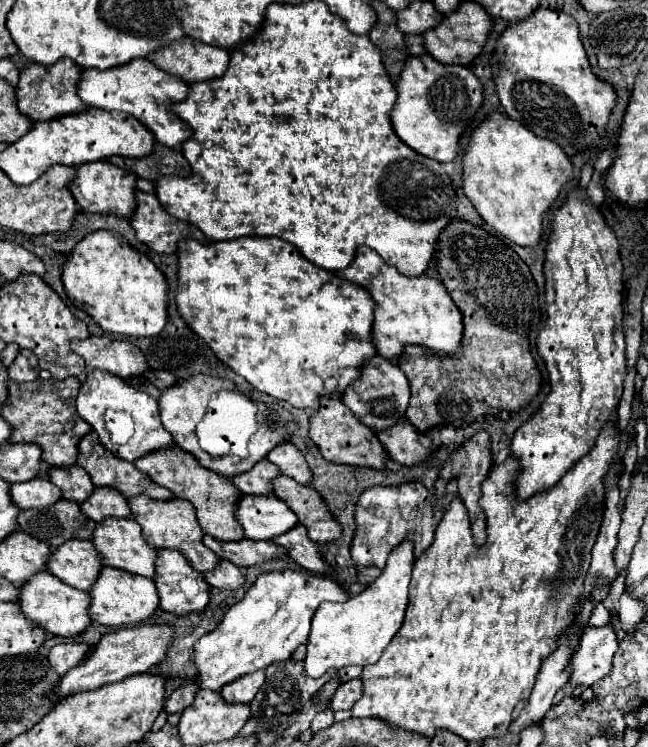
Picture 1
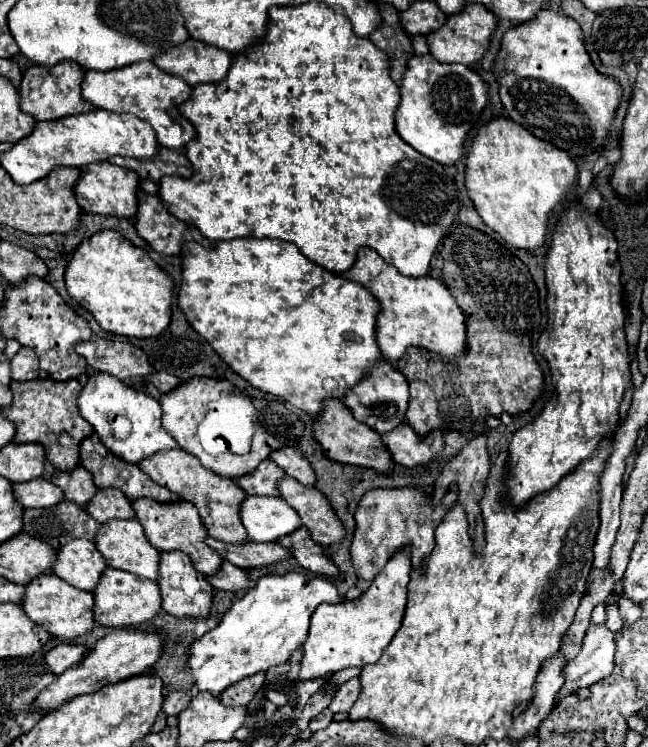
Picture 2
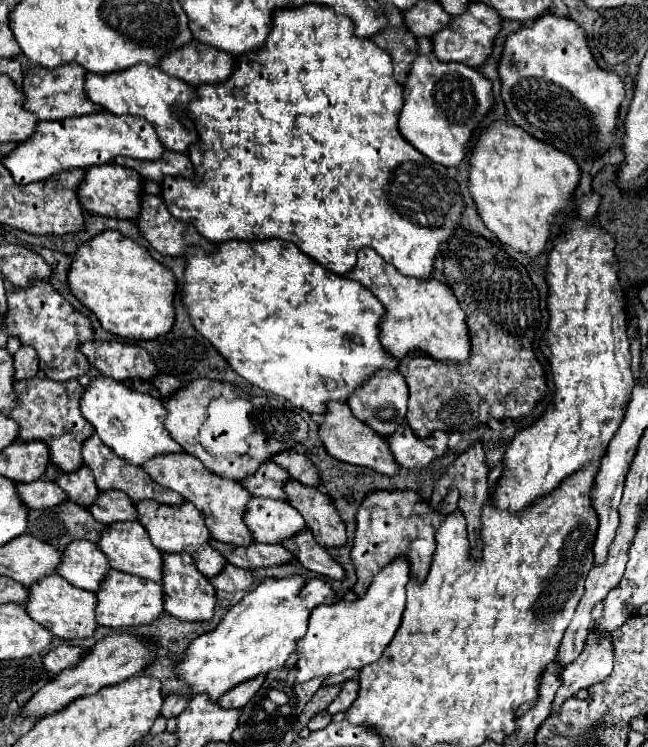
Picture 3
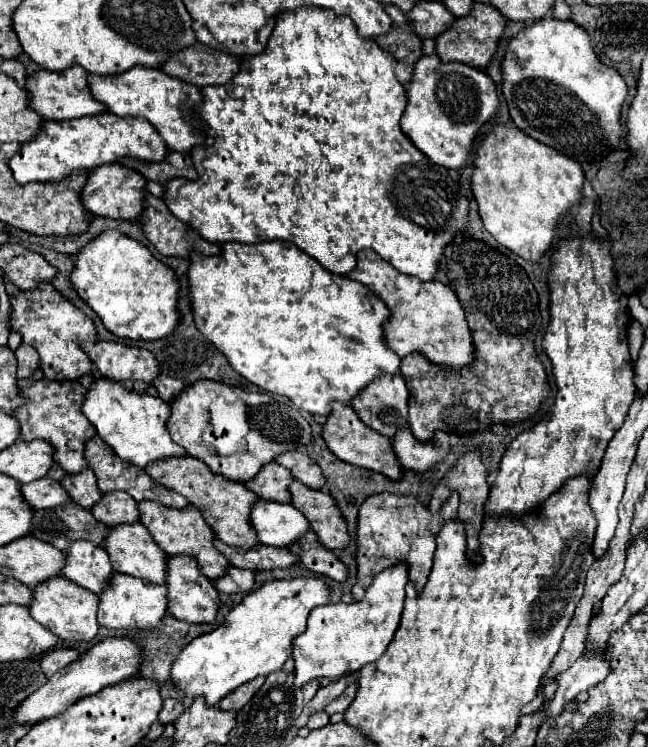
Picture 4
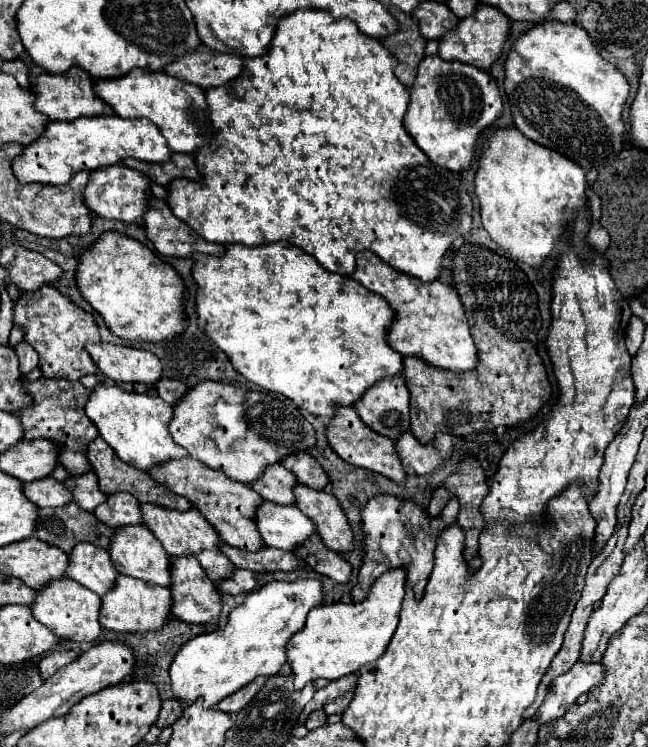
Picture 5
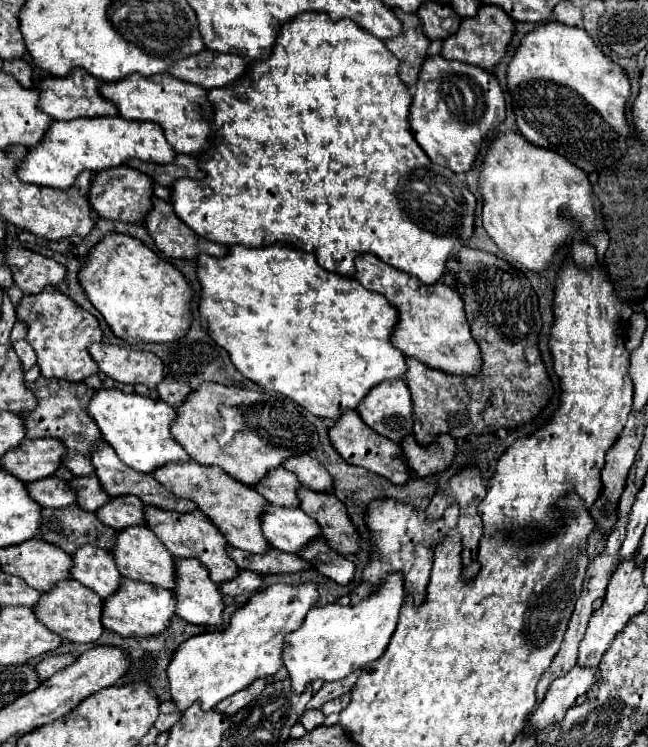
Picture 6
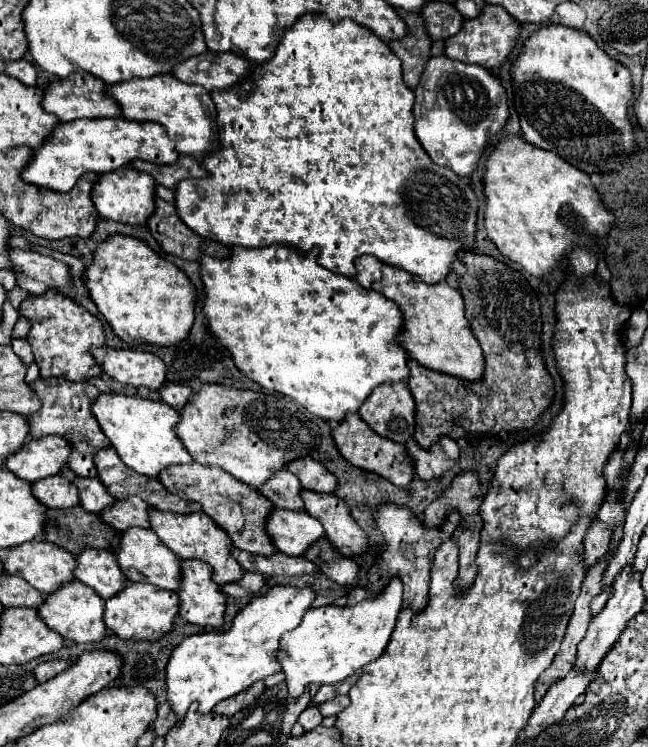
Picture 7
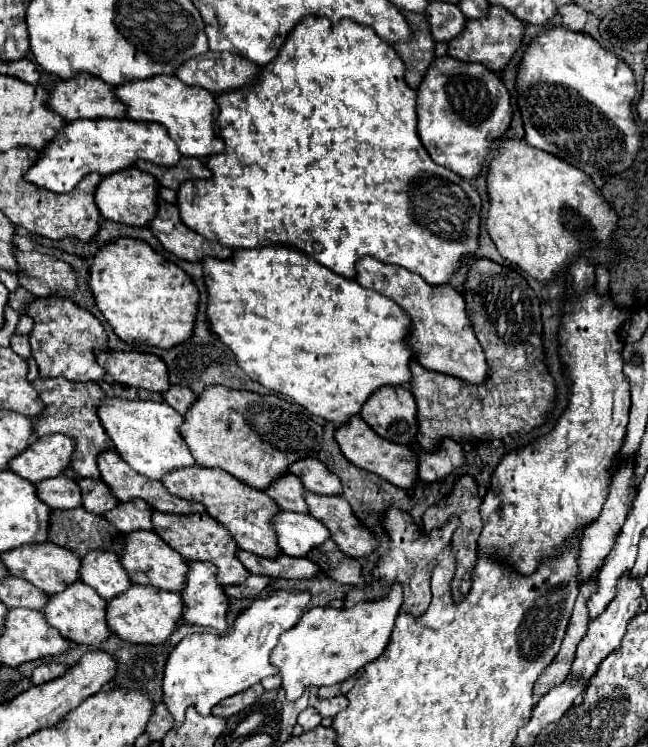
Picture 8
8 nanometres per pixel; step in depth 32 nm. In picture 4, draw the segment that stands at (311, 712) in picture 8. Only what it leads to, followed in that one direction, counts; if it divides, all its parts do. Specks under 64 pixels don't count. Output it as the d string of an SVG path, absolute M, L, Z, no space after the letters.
M320 710L320 712L314 712L314 714L310 716L310 720L308 720L306 728L308 728L308 730L316 730L316 728L326 726L328 722L330 722L330 716L328 716L324 710Z

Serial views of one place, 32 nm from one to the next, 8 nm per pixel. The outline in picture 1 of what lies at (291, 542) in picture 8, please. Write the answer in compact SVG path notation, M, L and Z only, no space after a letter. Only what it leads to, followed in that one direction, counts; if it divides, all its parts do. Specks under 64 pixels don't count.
M242 496L236 518L248 540L274 540L298 526L296 514L278 496Z

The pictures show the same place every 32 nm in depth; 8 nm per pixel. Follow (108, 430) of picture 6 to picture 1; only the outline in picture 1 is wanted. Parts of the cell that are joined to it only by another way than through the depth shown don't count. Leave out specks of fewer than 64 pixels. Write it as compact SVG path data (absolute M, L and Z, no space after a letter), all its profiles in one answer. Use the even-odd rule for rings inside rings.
M92 370L86 378L86 382L82 384L80 388L80 394L78 394L78 404L76 404L76 410L78 414L98 432L98 438L100 438L100 444L104 444L104 448L108 448L112 454L120 456L122 460L128 460L128 462L136 462L138 458L150 454L150 452L156 452L160 448L172 448L176 446L172 436L164 430L162 422L160 422L160 410L158 410L158 402L148 396L146 392L140 392L132 386L128 386L124 380L116 380L116 376L112 376L110 372L100 372L100 370ZM106 410L118 410L118 412L128 412L134 420L134 434L130 436L128 442L124 444L114 444L110 440L110 432L106 430L104 426L104 412Z

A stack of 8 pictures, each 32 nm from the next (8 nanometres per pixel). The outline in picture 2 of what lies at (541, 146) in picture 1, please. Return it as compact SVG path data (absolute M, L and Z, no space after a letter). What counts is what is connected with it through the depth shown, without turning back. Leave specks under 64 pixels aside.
M496 118L482 126L466 158L466 188L480 218L506 244L526 252L536 252L544 246L550 214L562 204L576 180L578 168L564 150L536 140L508 118Z

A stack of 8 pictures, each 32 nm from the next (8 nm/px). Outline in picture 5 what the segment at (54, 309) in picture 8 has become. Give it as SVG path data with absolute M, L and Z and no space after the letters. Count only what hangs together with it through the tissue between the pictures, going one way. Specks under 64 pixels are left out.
M46 284L40 292L22 294L18 298L14 304L14 324L24 326L24 340L38 352L38 366L46 378L64 378L76 382L98 372L96 364L86 352L86 342L100 342L100 330L94 316L78 308L52 284Z

